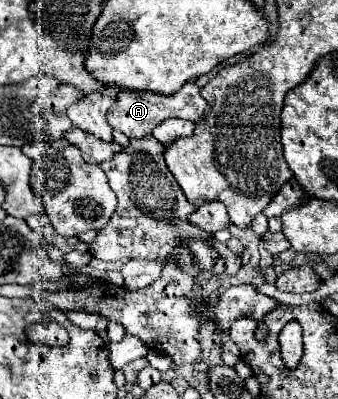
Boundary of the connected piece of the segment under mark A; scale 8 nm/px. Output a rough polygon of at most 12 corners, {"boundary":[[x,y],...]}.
{"boundary":[[196,81],[174,95],[118,91],[108,123],[146,137],[168,117],[198,121]]}

